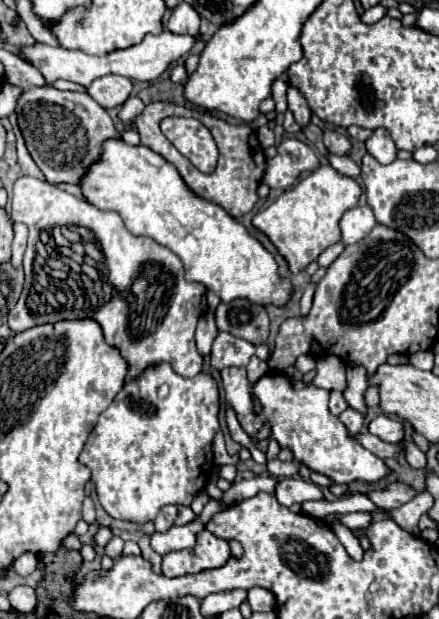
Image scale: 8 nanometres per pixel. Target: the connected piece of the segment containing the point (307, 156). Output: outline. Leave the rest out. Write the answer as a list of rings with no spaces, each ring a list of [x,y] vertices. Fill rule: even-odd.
[[[287,137],[279,143],[277,155],[267,163],[263,183],[277,189],[289,189],[301,173],[315,171],[317,167],[319,159],[313,149],[293,137]]]

